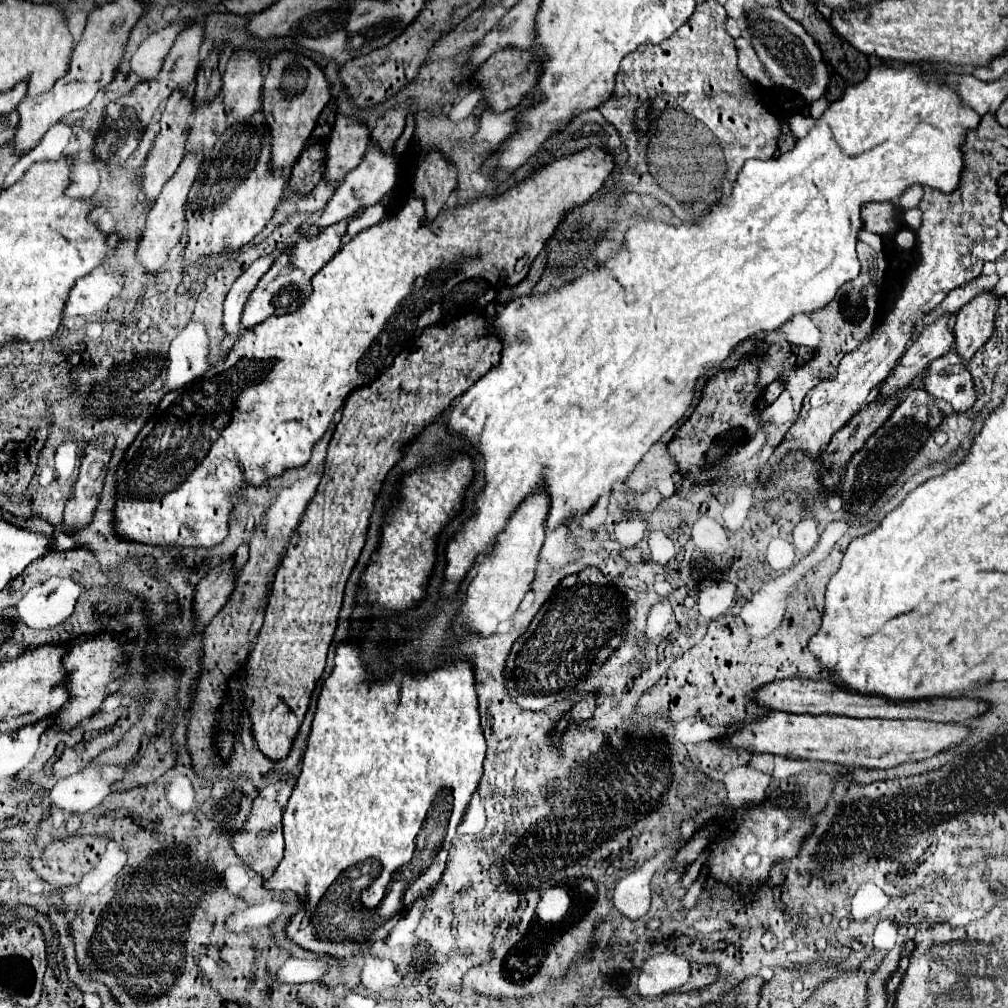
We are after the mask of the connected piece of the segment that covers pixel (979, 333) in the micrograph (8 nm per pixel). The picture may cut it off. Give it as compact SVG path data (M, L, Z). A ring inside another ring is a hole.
M988 293L988 297L976 297L976 301L964 305L964 309L960 309L960 313L956 315L954 351L964 361L970 361L974 353L994 333L994 319L998 305L1000 305L1000 297Z

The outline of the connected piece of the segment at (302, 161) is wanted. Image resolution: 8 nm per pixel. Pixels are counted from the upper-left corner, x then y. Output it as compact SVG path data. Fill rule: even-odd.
M324 141L308 145L290 171L288 185L300 195L308 195L324 173Z

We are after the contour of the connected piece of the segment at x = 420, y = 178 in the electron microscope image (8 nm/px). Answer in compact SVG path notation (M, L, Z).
M432 151L420 163L414 175L414 197L424 201L426 221L432 223L444 207L450 193L456 189L456 167L442 159L438 151Z

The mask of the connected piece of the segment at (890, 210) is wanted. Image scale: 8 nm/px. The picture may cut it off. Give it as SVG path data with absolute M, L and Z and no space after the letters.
M866 203L862 205L862 225L870 233L888 235L896 231L898 223L894 217L894 205L892 203Z

